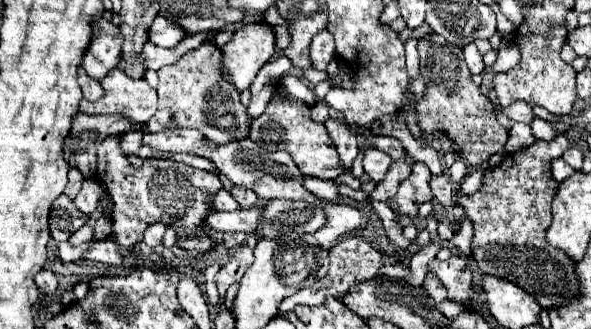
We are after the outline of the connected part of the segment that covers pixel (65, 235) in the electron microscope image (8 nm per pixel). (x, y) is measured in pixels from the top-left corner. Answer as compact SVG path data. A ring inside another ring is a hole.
M65 195L55 199L55 203L51 207L51 215L49 215L49 225L51 225L51 237L53 239L69 241L69 237L79 227L83 227L85 223L89 223L89 217L83 215L71 199L67 199Z

